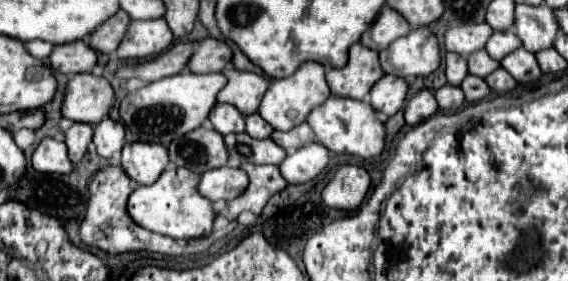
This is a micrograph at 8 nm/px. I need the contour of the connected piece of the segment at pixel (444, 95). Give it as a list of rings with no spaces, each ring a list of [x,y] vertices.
[[[445,84],[445,86],[437,88],[433,94],[435,94],[435,100],[437,100],[437,104],[439,104],[441,110],[459,108],[465,102],[463,90],[457,88],[457,86],[451,86],[451,84]]]

